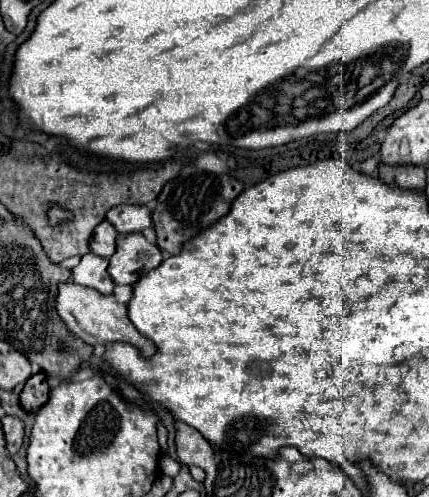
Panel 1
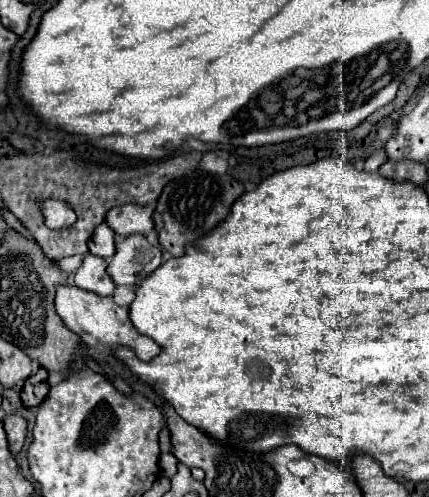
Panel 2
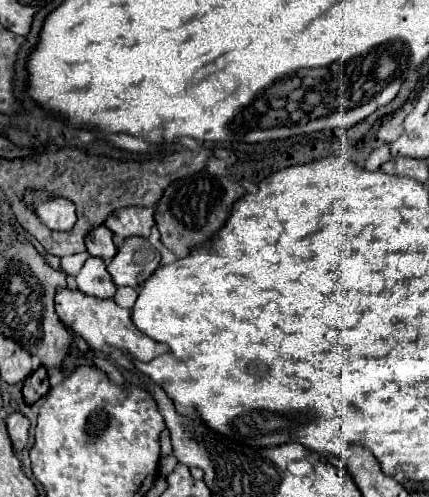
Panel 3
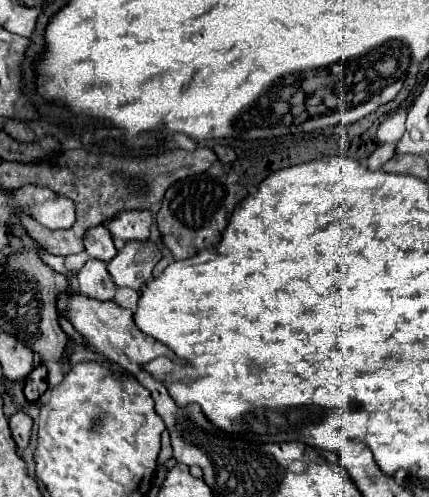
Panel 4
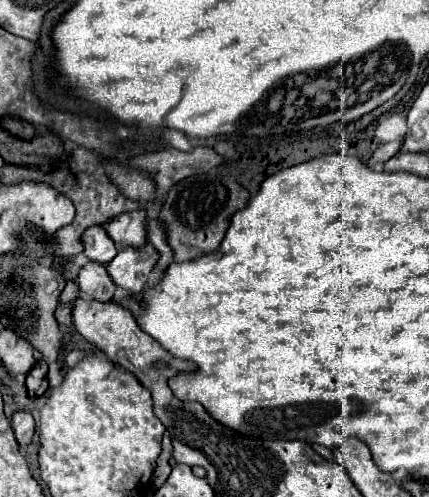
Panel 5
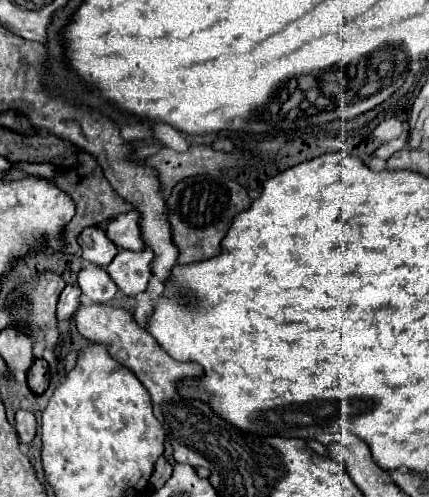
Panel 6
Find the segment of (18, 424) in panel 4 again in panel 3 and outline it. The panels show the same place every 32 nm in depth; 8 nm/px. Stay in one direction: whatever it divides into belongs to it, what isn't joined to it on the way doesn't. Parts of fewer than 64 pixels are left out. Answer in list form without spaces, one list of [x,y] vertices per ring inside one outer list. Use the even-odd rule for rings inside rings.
[[[10,414],[6,418],[6,428],[8,428],[10,440],[12,440],[14,452],[20,452],[26,446],[26,442],[28,442],[28,426],[30,426],[30,422],[22,414]]]

